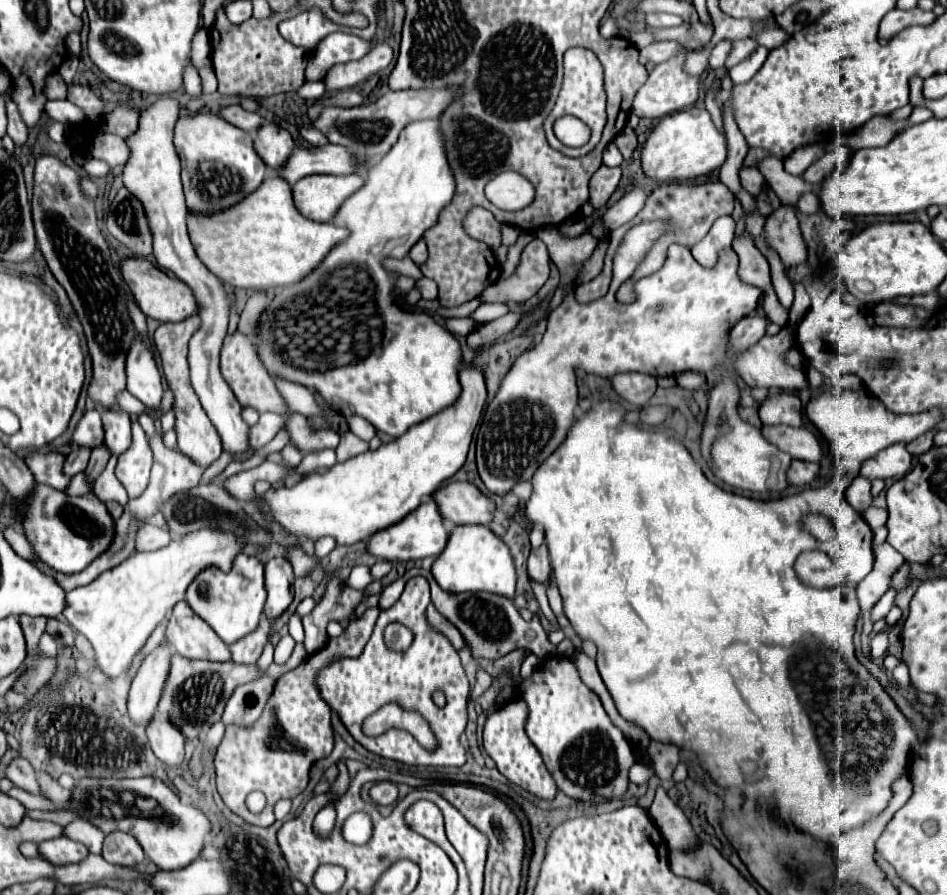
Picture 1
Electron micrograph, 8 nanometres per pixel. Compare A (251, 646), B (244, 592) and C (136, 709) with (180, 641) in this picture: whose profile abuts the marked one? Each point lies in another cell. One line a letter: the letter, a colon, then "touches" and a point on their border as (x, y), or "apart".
A: touches (230, 653)
B: touches (206, 623)
C: touches (170, 647)

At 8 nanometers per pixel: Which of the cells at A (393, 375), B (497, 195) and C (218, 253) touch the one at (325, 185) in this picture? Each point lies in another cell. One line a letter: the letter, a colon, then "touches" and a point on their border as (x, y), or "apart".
A: touches (349, 198)
B: apart
C: touches (302, 213)

